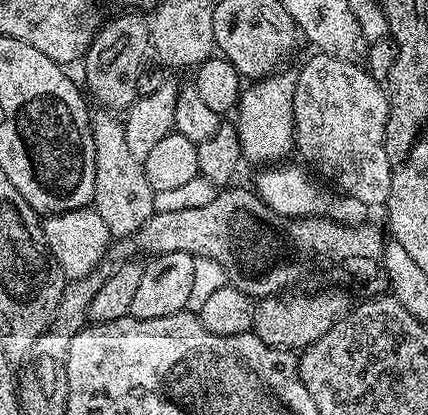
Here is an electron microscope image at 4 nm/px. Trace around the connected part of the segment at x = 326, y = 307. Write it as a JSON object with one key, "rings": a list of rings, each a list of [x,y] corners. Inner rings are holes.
{"rings":[[[328,289],[325,295],[300,295],[297,299],[292,297],[269,297],[261,299],[256,305],[256,316],[252,322],[252,331],[262,341],[266,341],[268,347],[283,347],[285,349],[303,349],[309,347],[314,341],[318,341],[326,333],[330,333],[333,325],[340,320],[343,315],[348,314],[350,302],[343,295],[343,290]]]}

